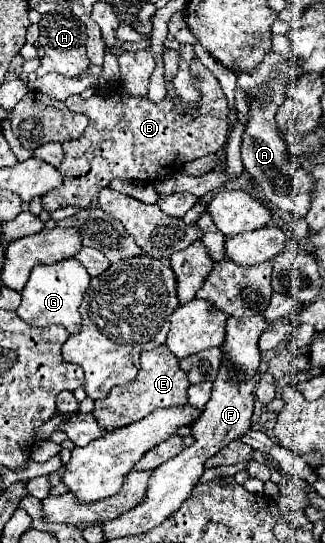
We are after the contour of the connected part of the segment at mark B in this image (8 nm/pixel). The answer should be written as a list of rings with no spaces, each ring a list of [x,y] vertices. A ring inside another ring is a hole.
[[[197,58],[191,62],[191,74],[199,78],[201,94],[195,118],[175,114],[171,94],[165,94],[161,102],[151,102],[147,96],[135,98],[133,94],[127,94],[123,86],[111,86],[107,92],[95,92],[87,100],[81,96],[67,98],[67,108],[85,114],[89,118],[89,126],[77,140],[63,142],[65,158],[57,168],[63,174],[63,184],[43,196],[43,208],[47,212],[55,212],[65,206],[89,208],[97,204],[99,190],[105,188],[113,178],[155,182],[179,172],[183,164],[223,148],[229,132],[227,98],[217,78]]]

